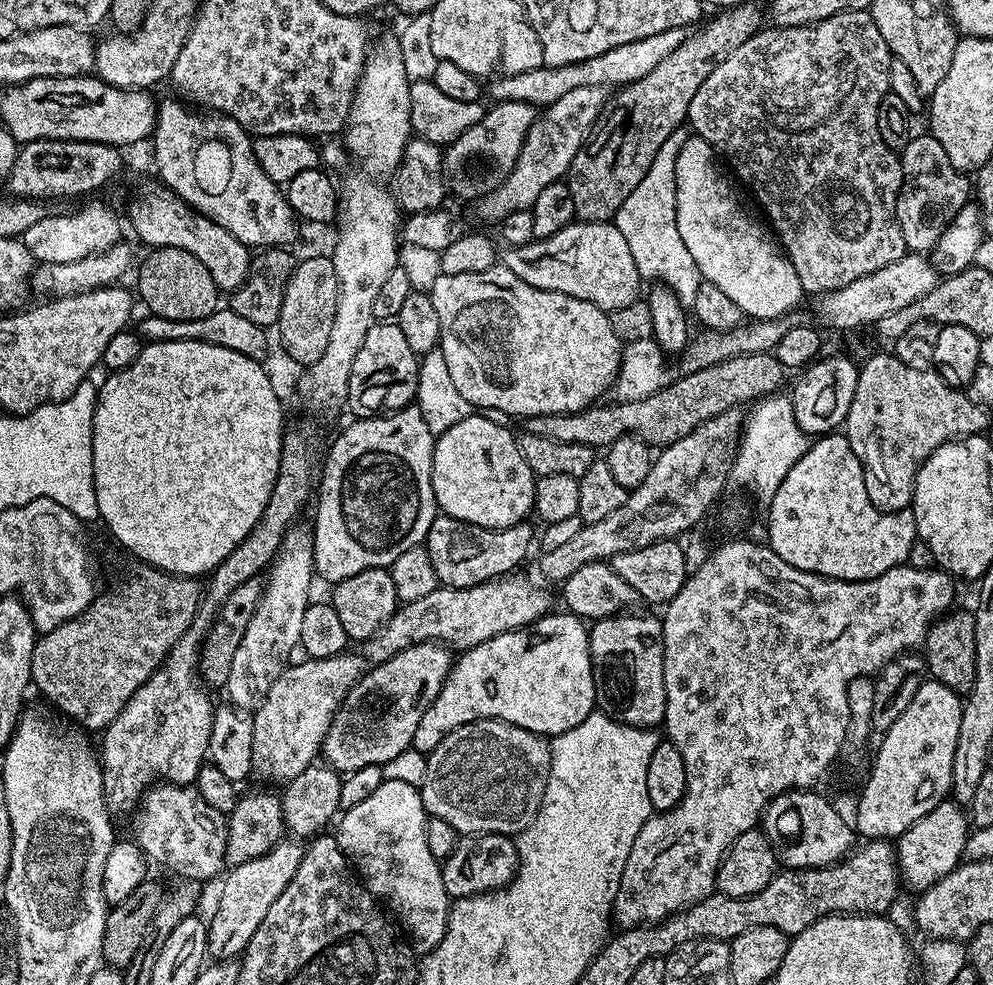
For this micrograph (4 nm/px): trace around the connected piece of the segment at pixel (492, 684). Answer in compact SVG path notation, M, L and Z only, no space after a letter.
M556 610L547 616L543 616L541 620L535 620L529 624L527 628L517 628L514 632L503 632L494 638L490 638L486 642L482 642L473 648L465 648L455 657L454 663L446 682L442 686L442 690L438 690L438 698L434 698L434 702L428 704L428 709L422 714L422 719L418 721L418 730L414 730L414 738L412 739L412 748L427 754L434 750L434 746L438 746L438 742L442 742L442 738L446 738L446 734L450 734L454 730L458 730L458 726L466 726L473 724L479 720L501 720L507 724L518 726L522 730L530 730L536 735L545 738L551 738L562 734L566 730L574 730L574 726L578 726L578 722L582 722L596 708L596 687L594 686L594 674L592 673L592 659L590 658L590 642L588 634L590 628L579 616L571 614L567 610Z

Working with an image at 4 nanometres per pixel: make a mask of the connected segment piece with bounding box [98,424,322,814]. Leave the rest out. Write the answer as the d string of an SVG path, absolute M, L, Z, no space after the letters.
M302 424L298 428L289 427L285 431L278 478L274 482L270 502L266 502L266 510L262 510L262 518L254 522L254 530L250 530L250 534L242 538L242 542L238 542L238 546L234 546L234 550L230 550L230 554L226 554L224 561L207 577L195 618L190 622L186 634L182 634L178 643L168 651L160 669L145 684L138 686L130 702L126 702L122 714L118 714L118 718L114 718L114 722L110 722L108 727L103 729L104 741L100 744L100 752L98 748L98 760L104 773L104 800L108 804L109 813L124 812L127 808L135 809L144 793L165 778L169 784L195 785L196 775L206 764L214 711L214 703L212 704L211 698L208 697L209 689L200 674L200 649L212 628L212 621L220 615L220 607L226 602L226 598L230 598L230 594L234 594L234 590L238 590L242 582L250 582L250 578L260 576L271 565L276 551L282 544L282 538L288 533L288 529L299 521L296 519L299 518L300 511L307 506L308 499L309 504L313 499L318 488L318 477L322 472L322 448L320 452L319 438L315 428L308 424Z

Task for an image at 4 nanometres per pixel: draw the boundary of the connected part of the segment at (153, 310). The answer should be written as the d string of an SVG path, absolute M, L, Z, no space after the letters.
M152 248L151 251L148 252L149 256L145 258L144 261L139 261L138 271L135 273L136 276L136 288L135 291L138 293L140 291L140 296L144 299L144 304L148 307L147 311L151 313L153 316L161 316L162 318L170 318L171 320L197 320L198 318L206 318L210 314L214 314L216 309L221 307L222 300L222 292L219 288L216 287L215 280L210 276L208 269L205 266L202 266L202 262L198 261L194 258L194 255L188 254L184 249L176 249L176 248Z

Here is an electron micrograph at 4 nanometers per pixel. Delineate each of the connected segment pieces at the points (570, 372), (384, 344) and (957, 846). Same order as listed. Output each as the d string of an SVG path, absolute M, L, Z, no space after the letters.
M497 266L490 270L481 272L471 272L470 274L454 274L453 276L437 275L437 280L430 287L430 295L434 302L434 311L438 313L440 319L440 343L439 352L446 358L446 367L450 369L450 378L454 381L454 387L458 394L466 398L466 402L472 404L473 409L498 410L505 417L520 416L527 418L530 416L545 416L555 412L583 412L582 402L586 402L586 408L593 407L599 396L604 391L611 389L616 383L616 375L620 369L620 354L622 351L622 342L614 334L614 326L610 326L608 313L604 312L598 306L590 302L582 302L582 298L570 298L566 294L558 294L550 290L538 290L530 286L530 282L522 282L514 270Z
M394 322L373 323L372 329L366 334L366 342L362 342L354 357L346 408L356 418L400 412L415 401L419 373L418 353L410 350L400 327Z
M945 798L938 806L934 806L934 810L930 810L930 814L922 814L922 818L918 818L918 822L914 822L914 826L910 826L910 830L902 833L894 844L896 867L900 869L903 887L905 889L913 888L913 893L919 894L937 884L942 878L946 878L946 874L950 874L965 859L964 847L968 841L969 831L970 821L967 811L951 798Z

